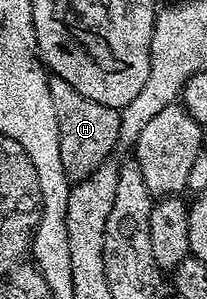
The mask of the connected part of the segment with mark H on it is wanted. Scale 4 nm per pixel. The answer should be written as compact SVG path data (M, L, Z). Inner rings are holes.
M49 76L50 99L54 99L54 115L58 115L58 131L60 132L60 150L62 151L62 167L69 182L85 181L100 164L113 156L112 148L117 148L120 140L120 110L111 109L102 103L94 103L94 99L86 99L86 95L74 91L70 83L61 77Z

